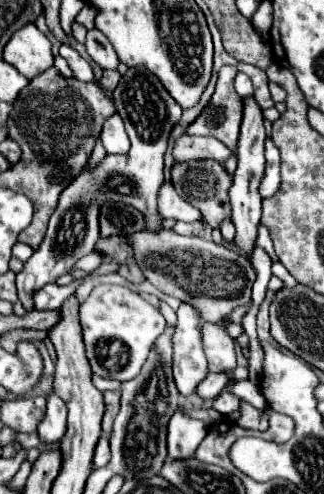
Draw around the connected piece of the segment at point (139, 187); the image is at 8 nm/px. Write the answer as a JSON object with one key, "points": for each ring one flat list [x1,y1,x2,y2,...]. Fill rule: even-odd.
{"points":[[129,68,125,76,121,76,119,86,113,92,113,102,117,106,117,114,125,122,131,148,123,156,107,156,93,172,87,172,85,168,61,192,59,206,49,218,43,242,39,244,35,254,23,264,23,270,17,274,19,300,27,310,33,310,31,294,35,290,67,274,79,258,83,258,95,248,95,242,99,240,97,216,99,206,105,198,113,202,131,204,141,214,147,214,147,222,151,222,151,226,147,226,147,232,163,230,161,226,155,226,155,222,163,222,163,216,157,212,157,194,159,186,163,186,163,156,169,144,169,134,173,126,181,120,181,108,159,82,159,78,147,68]]}

